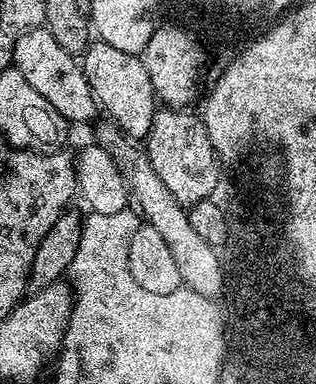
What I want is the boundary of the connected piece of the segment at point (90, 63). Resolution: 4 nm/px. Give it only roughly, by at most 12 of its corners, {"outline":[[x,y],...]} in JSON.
{"outline":[[89,45],[82,71],[123,137],[145,141],[156,97],[141,55]]}

